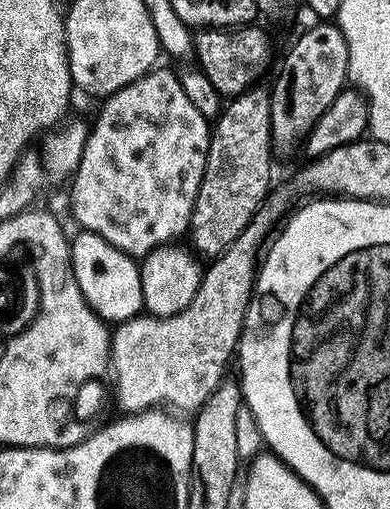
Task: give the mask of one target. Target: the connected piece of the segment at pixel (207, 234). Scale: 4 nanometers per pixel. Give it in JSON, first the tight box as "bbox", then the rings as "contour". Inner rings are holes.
{"bbox":[190,86,273,257],"contour":[[[253,86],[240,96],[231,97],[211,125],[206,170],[202,174],[202,186],[198,186],[196,208],[192,211],[190,225],[191,247],[201,257],[221,256],[235,242],[238,234],[246,230],[273,187],[272,97],[267,87],[260,87]]]}

